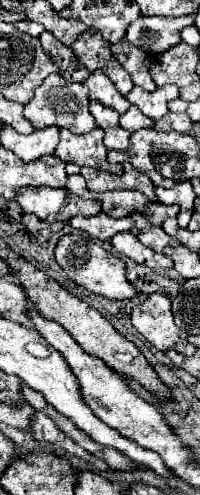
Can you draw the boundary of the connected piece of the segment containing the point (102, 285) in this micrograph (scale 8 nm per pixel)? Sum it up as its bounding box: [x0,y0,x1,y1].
[54,234,136,300]

